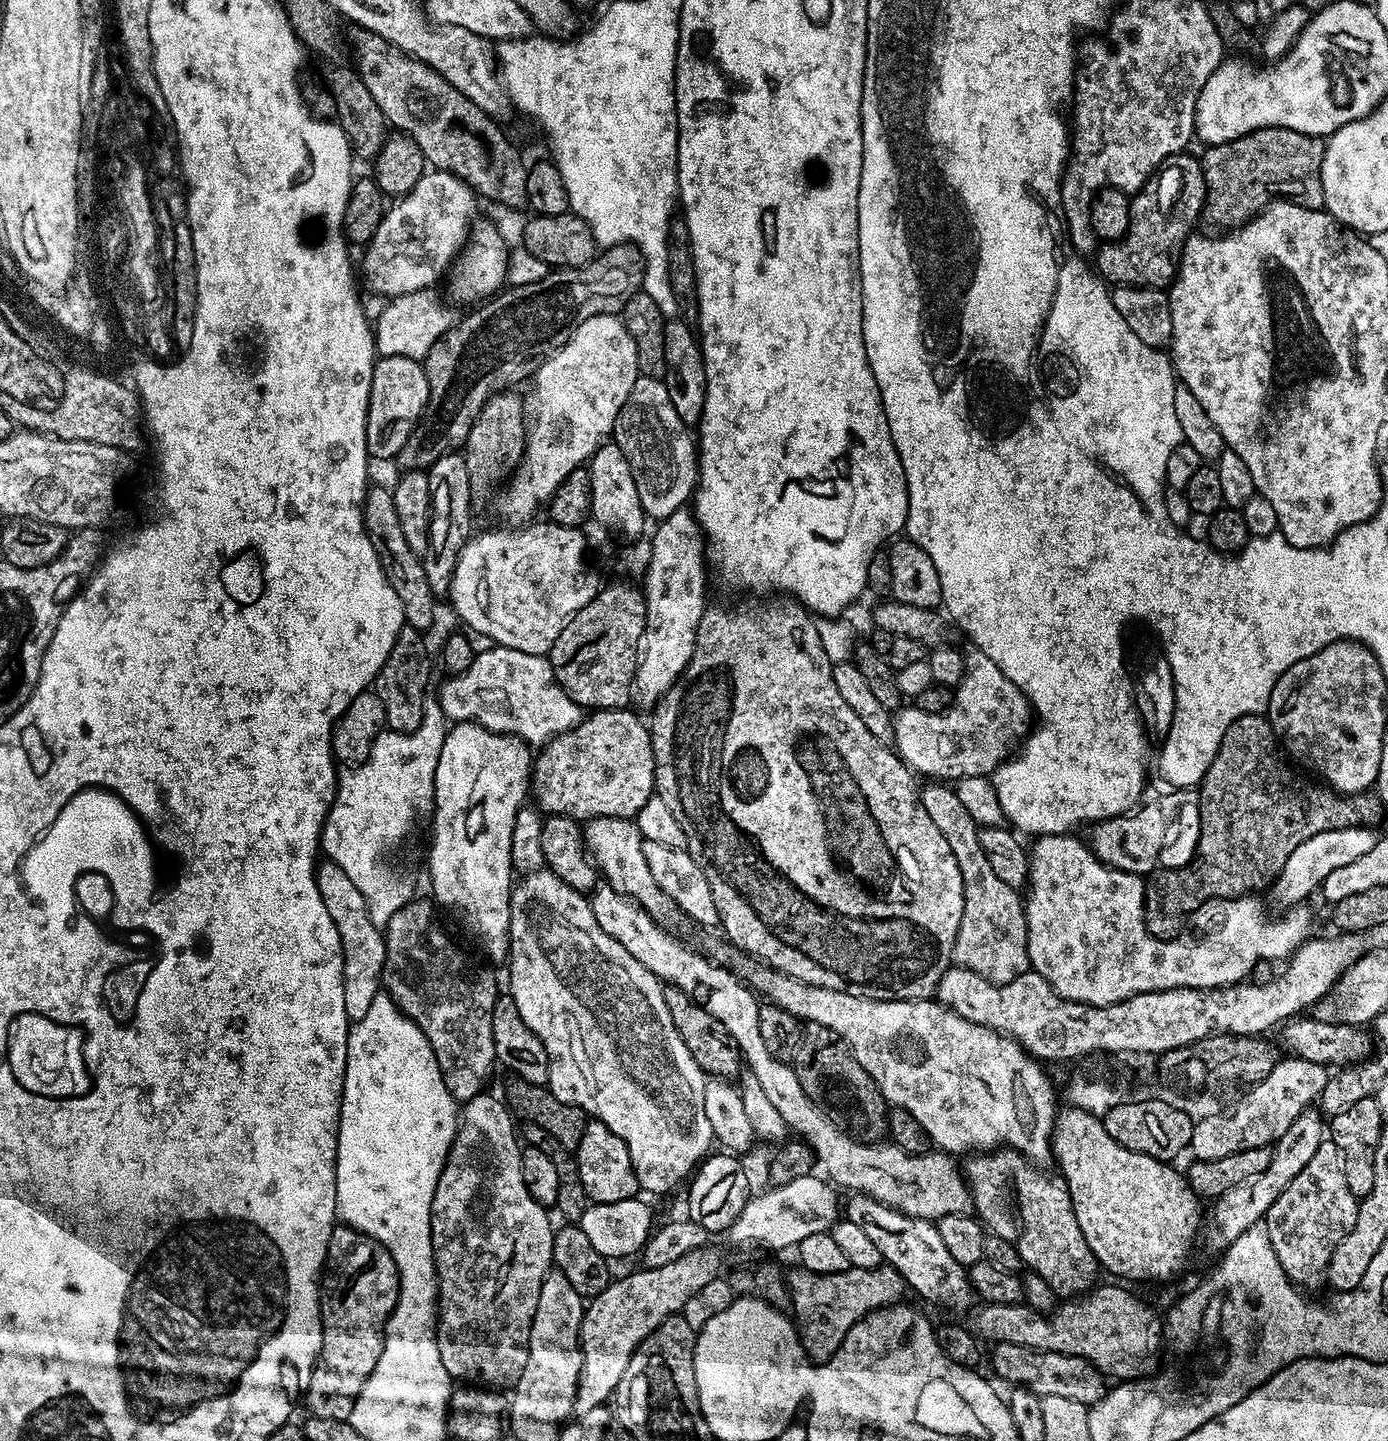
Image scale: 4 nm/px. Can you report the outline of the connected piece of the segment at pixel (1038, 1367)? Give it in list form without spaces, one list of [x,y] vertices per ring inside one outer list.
[[[997,1343],[992,1352],[992,1368],[1012,1386],[1023,1386],[1033,1390],[1038,1396],[1074,1398],[1074,1402],[1094,1405],[1106,1393],[1105,1373],[1086,1358],[1071,1356],[1061,1352],[1040,1352],[1037,1348],[1027,1348],[1021,1344]]]

